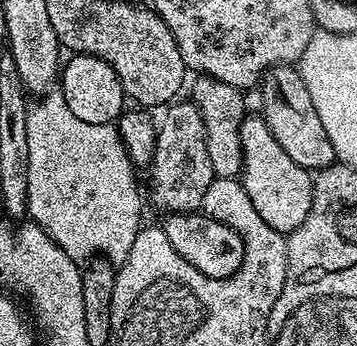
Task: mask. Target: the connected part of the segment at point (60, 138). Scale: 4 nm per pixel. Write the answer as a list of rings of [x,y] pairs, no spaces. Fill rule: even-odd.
[[[50,90],[40,97],[38,104],[34,103],[30,107],[27,114],[27,216],[34,224],[38,224],[47,235],[58,244],[63,250],[63,254],[67,254],[72,260],[78,262],[88,262],[94,258],[101,257],[107,259],[114,266],[120,266],[127,258],[127,254],[131,254],[131,242],[135,242],[138,232],[143,227],[141,221],[141,192],[137,189],[137,176],[135,165],[130,160],[127,150],[121,141],[121,135],[117,133],[113,124],[92,124],[91,122],[83,122],[83,118],[75,118],[75,114],[71,114],[71,110],[67,106],[65,96],[59,90]]]

